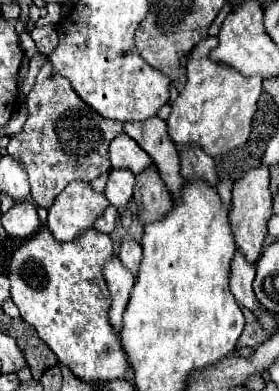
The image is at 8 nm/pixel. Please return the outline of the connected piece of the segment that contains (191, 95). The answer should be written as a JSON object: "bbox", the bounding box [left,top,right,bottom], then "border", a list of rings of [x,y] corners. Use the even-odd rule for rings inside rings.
{"bbox":[166,37,262,155],"border":[[[206,37],[188,55],[186,75],[188,81],[172,105],[172,113],[166,119],[168,135],[176,147],[190,147],[196,143],[208,155],[228,153],[234,147],[246,143],[250,135],[250,123],[256,113],[256,101],[262,93],[262,77],[244,77],[236,69],[222,67],[210,59],[210,51],[218,45],[218,37]]]}

